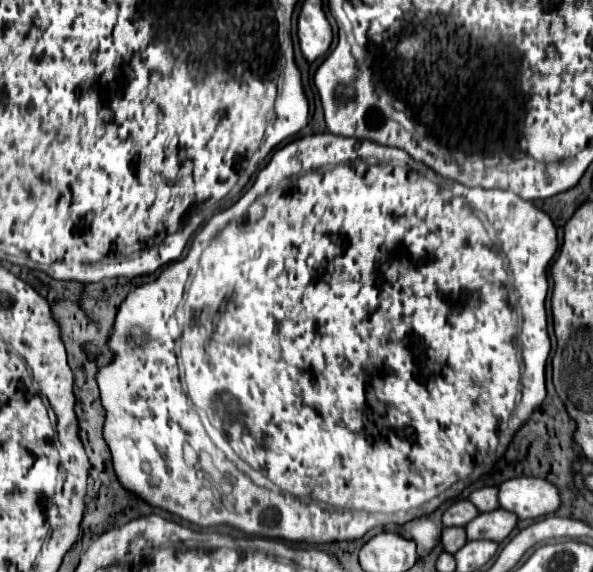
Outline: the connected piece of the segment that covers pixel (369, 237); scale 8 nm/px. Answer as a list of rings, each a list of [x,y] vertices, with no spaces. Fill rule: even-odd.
[[[314,134],[294,140],[274,152],[252,188],[234,203],[234,208],[248,208],[246,216],[230,220],[210,244],[196,238],[186,258],[168,266],[156,280],[130,292],[118,309],[108,342],[116,358],[112,364],[100,368],[96,378],[102,406],[106,408],[104,438],[110,446],[118,480],[126,490],[132,490],[152,506],[204,528],[228,524],[252,536],[334,542],[362,538],[370,528],[386,524],[384,516],[374,514],[386,514],[388,522],[406,522],[406,514],[416,512],[416,516],[424,516],[432,512],[444,502],[444,490],[456,480],[466,478],[480,458],[494,452],[496,446],[496,455],[503,456],[518,428],[546,396],[544,366],[550,354],[550,338],[546,334],[544,300],[548,294],[546,270],[558,248],[556,228],[548,214],[514,192],[464,186],[430,169],[414,162],[404,150],[378,146],[368,140],[358,142],[334,134]],[[416,176],[420,176],[420,230],[428,232],[416,232],[418,210],[410,210],[410,190]],[[134,330],[140,330],[140,338],[144,336],[142,344],[136,344]]]

